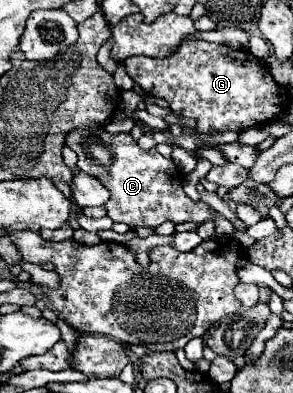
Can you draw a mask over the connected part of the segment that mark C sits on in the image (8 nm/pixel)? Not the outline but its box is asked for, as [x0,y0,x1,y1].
[65,129,211,229]

